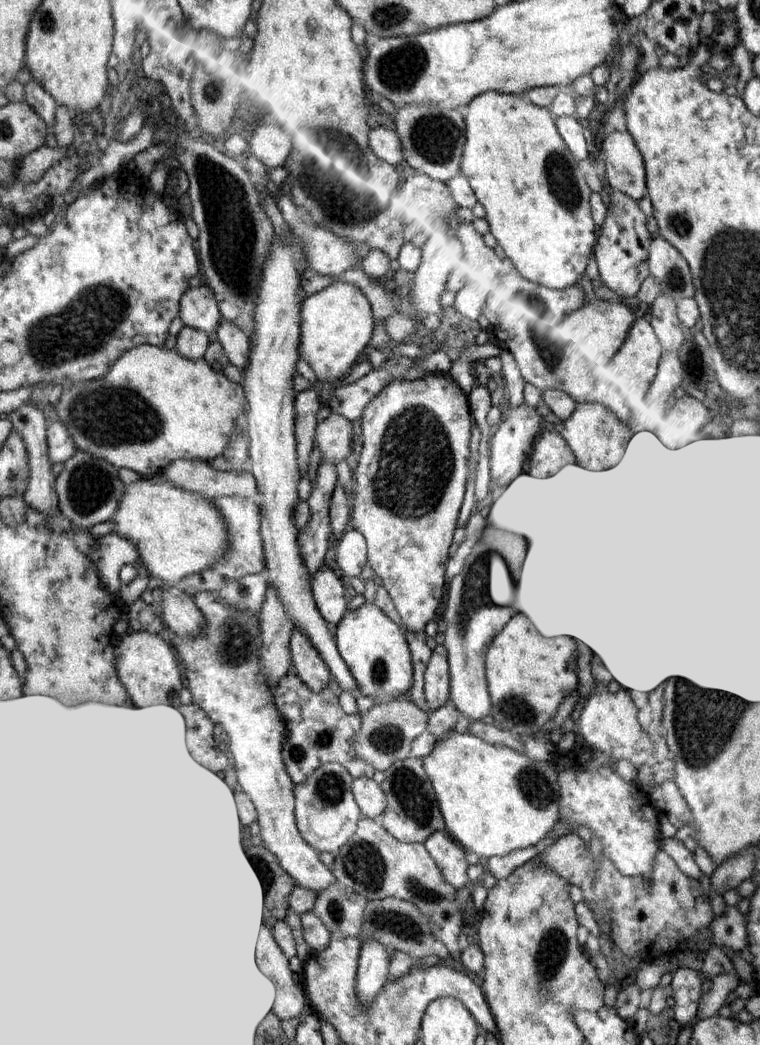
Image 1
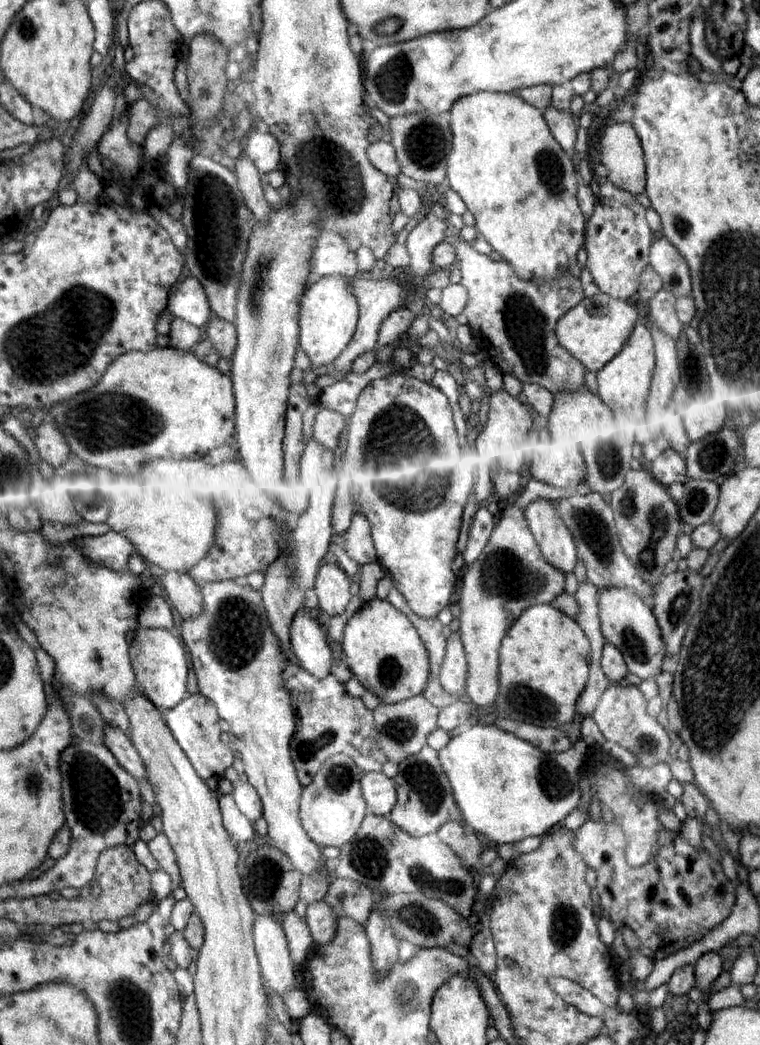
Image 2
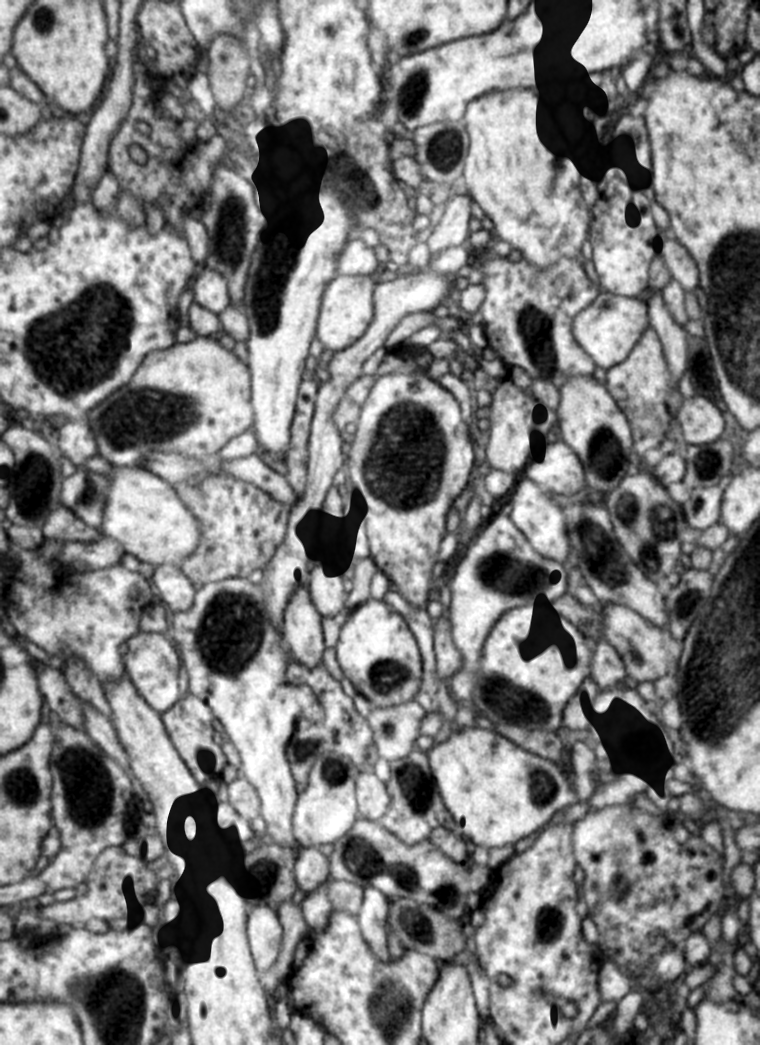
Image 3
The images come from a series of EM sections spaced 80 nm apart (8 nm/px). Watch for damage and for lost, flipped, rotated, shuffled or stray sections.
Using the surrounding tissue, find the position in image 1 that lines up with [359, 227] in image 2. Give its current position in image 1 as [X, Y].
[375, 227]

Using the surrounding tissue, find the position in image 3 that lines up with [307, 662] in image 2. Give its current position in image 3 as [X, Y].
[303, 662]

